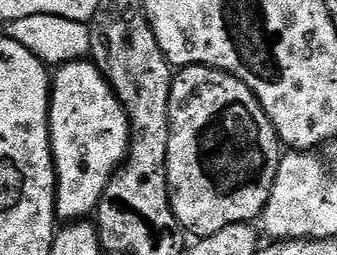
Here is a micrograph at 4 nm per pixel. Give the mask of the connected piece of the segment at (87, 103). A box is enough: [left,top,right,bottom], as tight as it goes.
[46,60,129,198]

